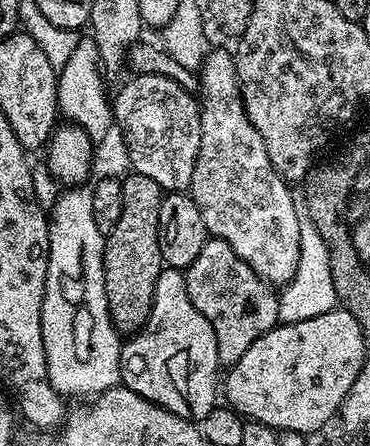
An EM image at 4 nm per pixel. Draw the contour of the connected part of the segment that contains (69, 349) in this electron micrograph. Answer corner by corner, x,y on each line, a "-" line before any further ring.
70,186
65,189
66,193
54,204
54,209
49,209
48,223
50,225
50,249
48,250
48,270
46,271
46,285
44,286
44,302
42,303
42,337
44,338
44,354
46,355
46,369
48,378
52,386
58,391
59,396
69,398
69,396
86,396
93,398
107,392
110,388
119,387
122,378
122,345
120,333
114,329
114,323
108,310
108,298
104,290
104,246
106,238
96,226
96,214
92,210
92,198
94,197
93,187
90,186

